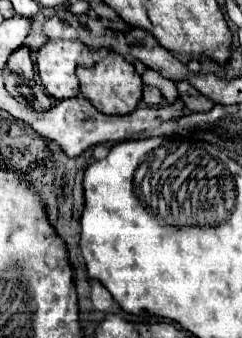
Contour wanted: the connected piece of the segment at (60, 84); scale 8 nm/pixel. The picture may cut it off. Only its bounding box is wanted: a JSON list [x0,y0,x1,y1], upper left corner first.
[36,40,92,100]

